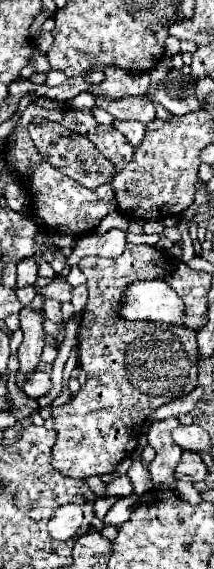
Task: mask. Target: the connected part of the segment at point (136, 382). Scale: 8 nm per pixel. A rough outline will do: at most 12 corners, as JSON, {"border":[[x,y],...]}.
{"border":[[82,258],[86,384],[56,408],[52,466],[110,474],[198,380],[196,330],[114,314],[174,258]]}

